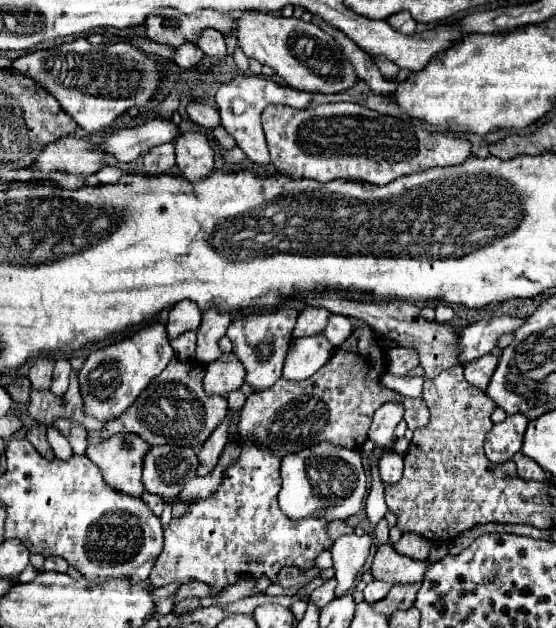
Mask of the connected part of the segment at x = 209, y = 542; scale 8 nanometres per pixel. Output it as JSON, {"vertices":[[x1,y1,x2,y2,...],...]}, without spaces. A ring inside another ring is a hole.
{"vertices":[[251,439,241,441,239,459,235,459,225,471,223,481,215,493,205,499,193,499,189,511,183,517,171,519,165,529,165,545,157,557,149,581,153,587,165,587,171,583,189,583,199,581,211,587,213,595,219,595,229,585,237,583,245,575,259,581,261,575,267,575,271,583,277,583,277,573,283,567,297,567,299,571,309,571,315,567,315,559,321,551,333,547,333,539,327,535,329,521,323,517,305,517,289,519,277,503,277,493,281,489,281,457,261,445,255,445]]}

